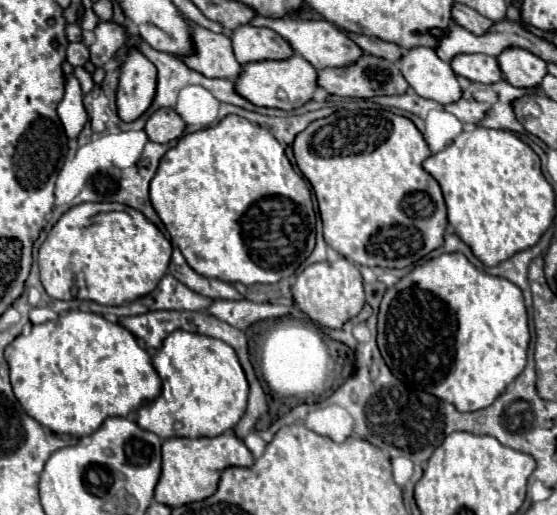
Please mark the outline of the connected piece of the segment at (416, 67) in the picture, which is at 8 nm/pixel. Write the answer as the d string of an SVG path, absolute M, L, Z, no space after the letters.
M412 48L400 60L400 72L422 98L452 104L462 98L462 88L452 66L436 56L432 48Z

